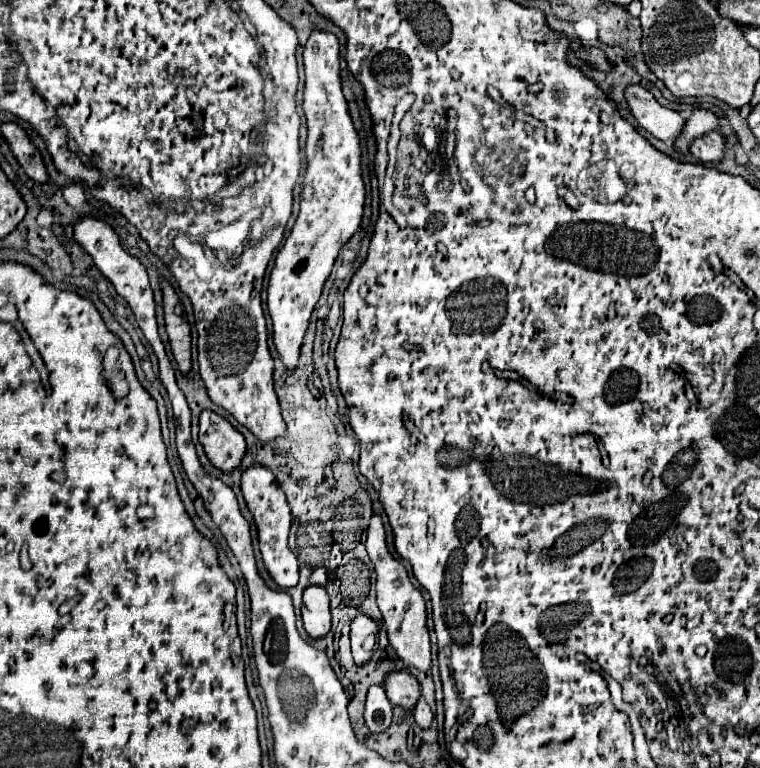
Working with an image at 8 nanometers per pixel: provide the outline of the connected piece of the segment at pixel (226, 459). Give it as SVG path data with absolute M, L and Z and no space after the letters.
M202 410L200 414L200 442L210 462L224 472L232 472L246 452L244 436L212 410Z

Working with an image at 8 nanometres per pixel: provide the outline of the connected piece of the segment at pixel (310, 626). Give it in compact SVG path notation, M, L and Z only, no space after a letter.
M308 586L302 594L302 620L308 636L320 638L330 632L330 598L322 586Z

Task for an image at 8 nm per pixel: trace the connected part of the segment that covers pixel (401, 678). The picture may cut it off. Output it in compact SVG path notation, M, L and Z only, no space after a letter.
M394 670L394 672L386 674L384 676L384 688L386 688L388 698L394 704L404 706L406 710L414 710L414 704L420 696L420 684L410 672Z

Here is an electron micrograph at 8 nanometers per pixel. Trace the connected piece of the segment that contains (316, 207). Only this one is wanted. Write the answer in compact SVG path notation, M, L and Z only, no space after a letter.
M316 30L304 48L306 88L306 172L296 224L276 256L268 286L268 312L274 322L274 344L282 362L296 368L310 314L344 244L358 230L364 208L360 140L352 126L340 84L340 44L332 32Z

